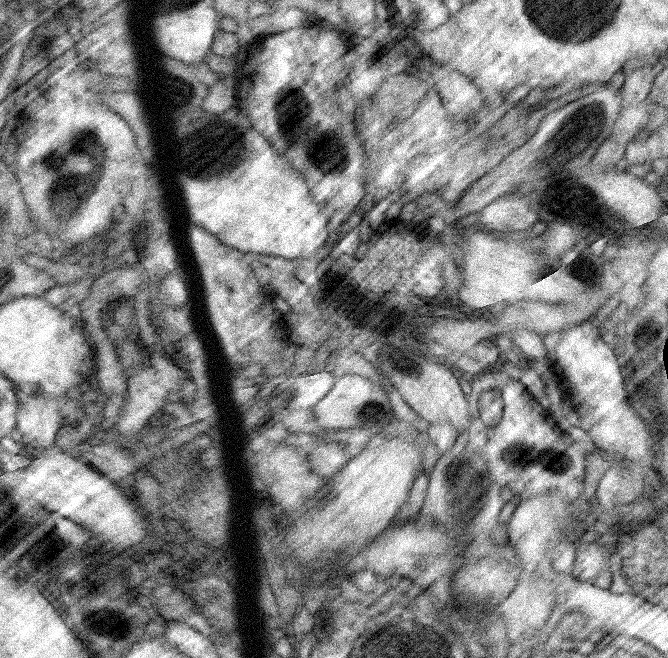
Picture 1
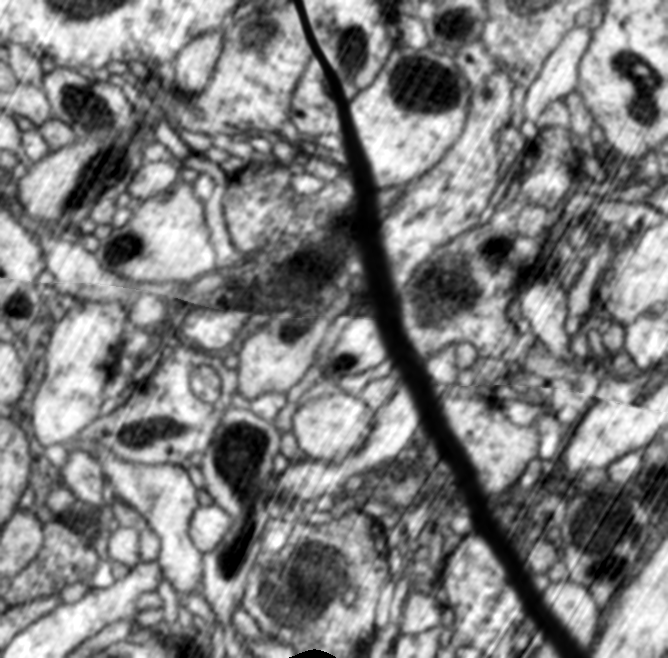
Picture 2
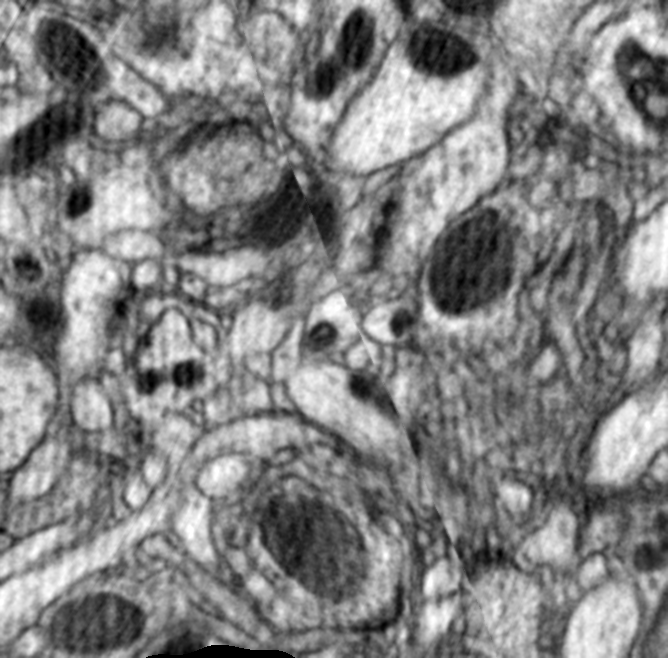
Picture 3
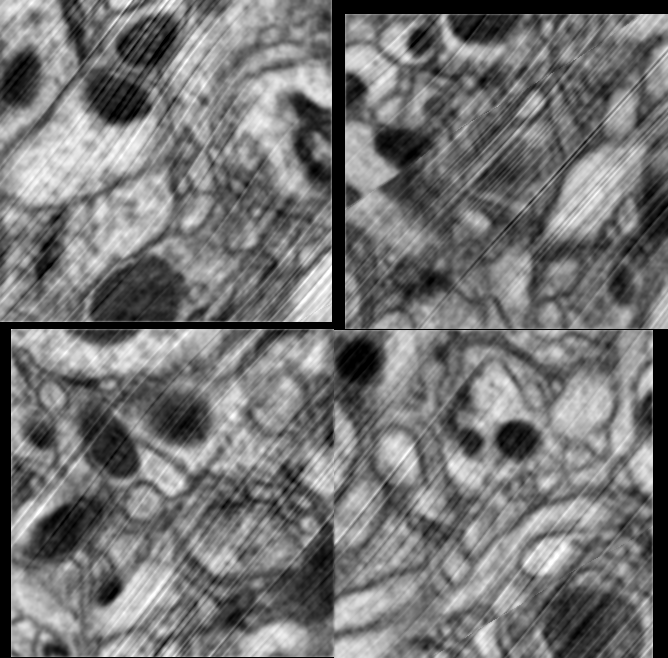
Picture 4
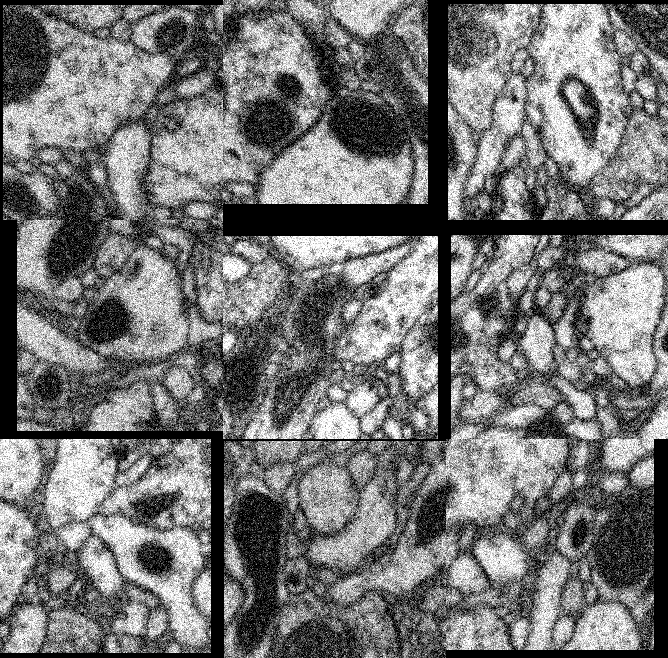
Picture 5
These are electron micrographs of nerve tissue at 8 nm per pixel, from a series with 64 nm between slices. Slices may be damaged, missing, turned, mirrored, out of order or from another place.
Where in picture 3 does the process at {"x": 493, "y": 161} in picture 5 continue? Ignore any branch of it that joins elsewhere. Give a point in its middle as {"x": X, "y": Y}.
{"x": 598, "y": 12}

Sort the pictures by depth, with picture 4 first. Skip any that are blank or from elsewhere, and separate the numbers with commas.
4, 3, 1, 2, 5

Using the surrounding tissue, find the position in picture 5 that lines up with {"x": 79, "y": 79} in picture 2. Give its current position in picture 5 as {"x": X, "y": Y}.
{"x": 10, "y": 172}

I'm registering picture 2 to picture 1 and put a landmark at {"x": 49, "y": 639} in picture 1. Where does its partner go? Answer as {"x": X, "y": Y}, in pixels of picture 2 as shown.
{"x": 662, "y": 581}

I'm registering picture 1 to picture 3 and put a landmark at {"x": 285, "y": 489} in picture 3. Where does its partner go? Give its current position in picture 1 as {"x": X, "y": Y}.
{"x": 410, "y": 619}

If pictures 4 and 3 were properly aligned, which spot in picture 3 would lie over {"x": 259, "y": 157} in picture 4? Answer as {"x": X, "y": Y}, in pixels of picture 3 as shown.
{"x": 595, "y": 110}

